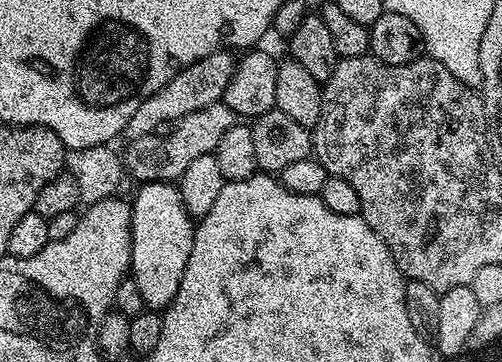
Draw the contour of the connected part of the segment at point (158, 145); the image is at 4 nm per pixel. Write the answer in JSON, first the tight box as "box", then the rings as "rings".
{"box":[122,100,237,182],"rings":[[[222,100],[213,102],[211,106],[202,107],[201,110],[187,114],[179,121],[174,122],[173,130],[168,137],[162,137],[162,132],[156,131],[139,138],[136,141],[127,141],[127,153],[122,154],[122,162],[126,172],[136,177],[136,182],[170,181],[178,182],[179,176],[201,155],[215,152],[217,143],[221,143],[225,131],[237,124],[235,112]]]}

